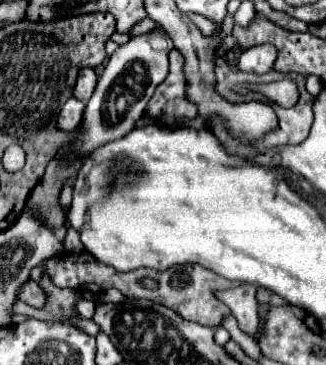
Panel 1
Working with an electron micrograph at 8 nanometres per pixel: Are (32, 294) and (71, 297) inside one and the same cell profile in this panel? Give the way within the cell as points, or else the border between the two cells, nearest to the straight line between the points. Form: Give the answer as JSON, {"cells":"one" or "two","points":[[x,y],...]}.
{"cells":"two","points":[[18,300],[35,308],[45,307],[47,295],[38,285],[38,282]]}

